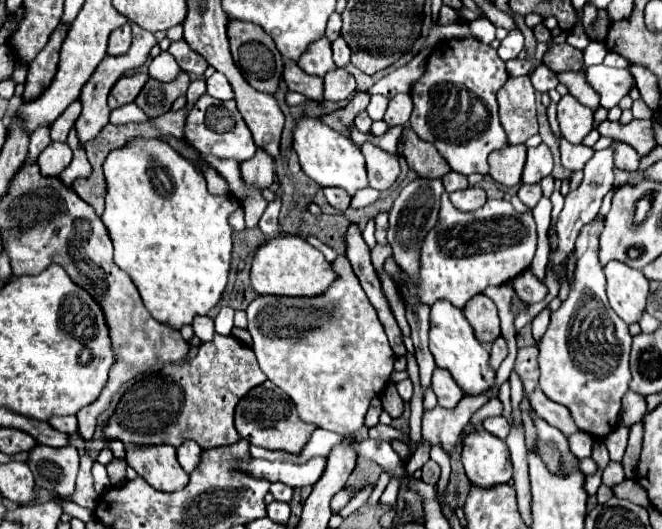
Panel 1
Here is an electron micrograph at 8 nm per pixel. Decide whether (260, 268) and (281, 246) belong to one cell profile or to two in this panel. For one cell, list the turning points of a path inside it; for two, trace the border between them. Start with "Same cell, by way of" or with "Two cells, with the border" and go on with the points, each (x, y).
Same cell, by way of (268, 256)

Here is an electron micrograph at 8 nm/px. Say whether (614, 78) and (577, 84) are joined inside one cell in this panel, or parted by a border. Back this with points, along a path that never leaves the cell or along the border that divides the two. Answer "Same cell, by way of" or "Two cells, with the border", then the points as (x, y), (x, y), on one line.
Two cells, with the border (584, 70), (589, 85), (600, 95), (600, 106)

